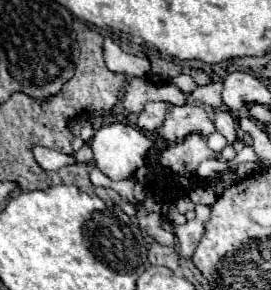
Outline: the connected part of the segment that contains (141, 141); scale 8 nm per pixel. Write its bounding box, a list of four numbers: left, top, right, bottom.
[90,122,152,180]

